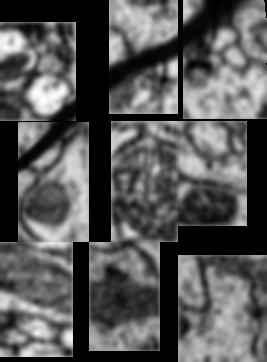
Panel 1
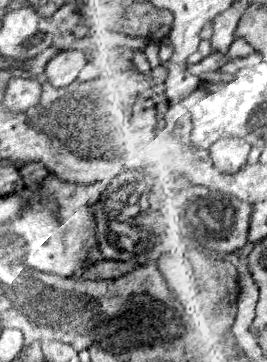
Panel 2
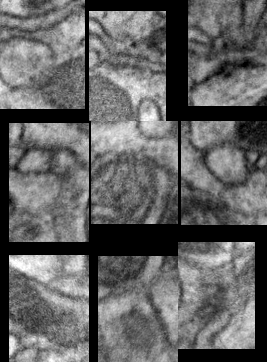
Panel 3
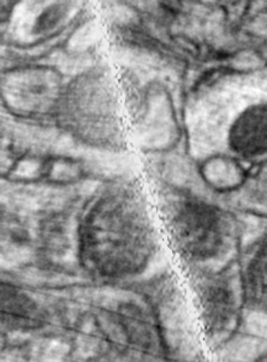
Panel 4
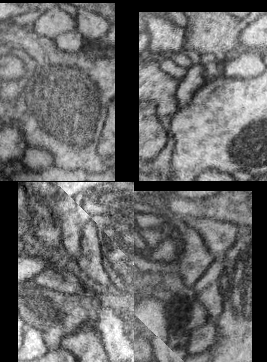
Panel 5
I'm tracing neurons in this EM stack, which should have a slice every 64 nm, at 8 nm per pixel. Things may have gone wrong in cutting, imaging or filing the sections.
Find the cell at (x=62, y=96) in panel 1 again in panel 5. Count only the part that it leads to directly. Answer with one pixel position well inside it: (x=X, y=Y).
(x=58, y=21)

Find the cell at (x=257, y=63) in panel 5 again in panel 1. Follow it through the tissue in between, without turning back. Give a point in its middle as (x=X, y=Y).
(x=234, y=56)

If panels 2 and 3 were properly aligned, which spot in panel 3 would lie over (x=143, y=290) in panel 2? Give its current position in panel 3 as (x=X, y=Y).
(x=132, y=310)

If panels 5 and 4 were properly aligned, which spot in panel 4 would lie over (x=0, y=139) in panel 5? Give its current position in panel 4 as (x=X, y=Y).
(x=25, y=160)

